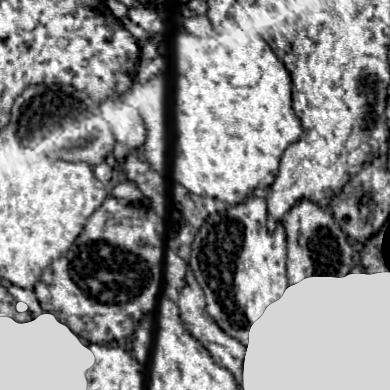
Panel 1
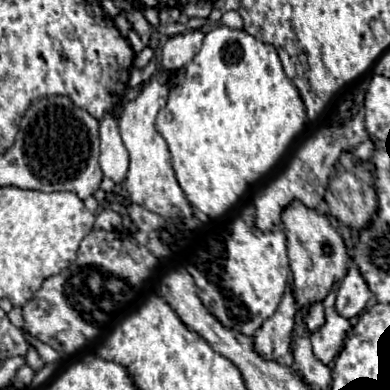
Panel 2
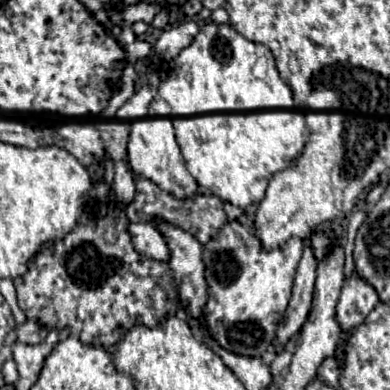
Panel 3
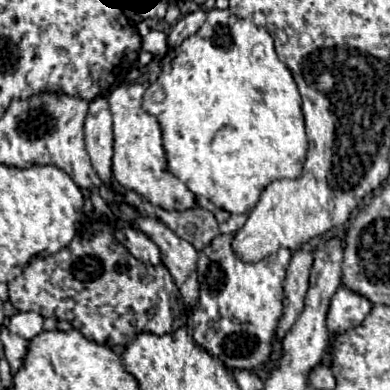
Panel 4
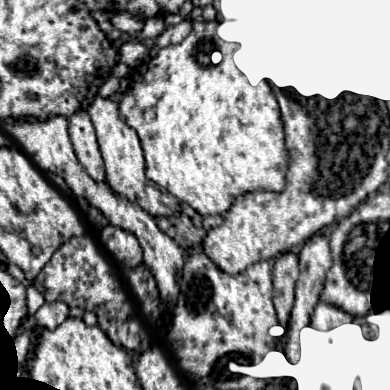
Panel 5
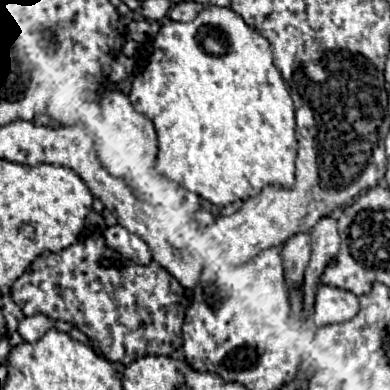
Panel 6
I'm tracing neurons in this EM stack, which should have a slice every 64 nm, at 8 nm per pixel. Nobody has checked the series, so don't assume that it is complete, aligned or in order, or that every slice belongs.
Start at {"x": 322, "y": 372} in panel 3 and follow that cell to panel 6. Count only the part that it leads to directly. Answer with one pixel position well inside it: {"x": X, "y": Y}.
{"x": 322, "y": 389}

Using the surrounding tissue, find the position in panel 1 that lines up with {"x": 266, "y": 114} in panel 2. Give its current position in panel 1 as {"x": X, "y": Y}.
{"x": 252, "y": 91}

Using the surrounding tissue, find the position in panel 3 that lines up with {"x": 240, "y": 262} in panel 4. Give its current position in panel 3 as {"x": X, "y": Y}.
{"x": 252, "y": 255}

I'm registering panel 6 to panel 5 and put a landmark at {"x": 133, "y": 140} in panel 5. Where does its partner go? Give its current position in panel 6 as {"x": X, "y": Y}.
{"x": 150, "y": 127}

